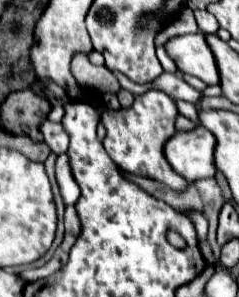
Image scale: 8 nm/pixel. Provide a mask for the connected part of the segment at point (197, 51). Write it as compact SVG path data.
M201 33L171 37L165 43L165 51L175 61L179 71L195 75L207 85L219 83L219 71L217 71L215 57Z

